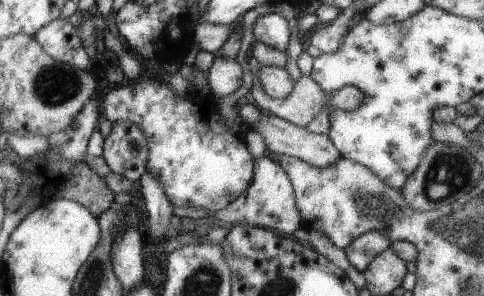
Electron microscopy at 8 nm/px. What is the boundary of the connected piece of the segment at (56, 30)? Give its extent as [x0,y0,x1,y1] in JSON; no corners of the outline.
[34,19,90,70]

